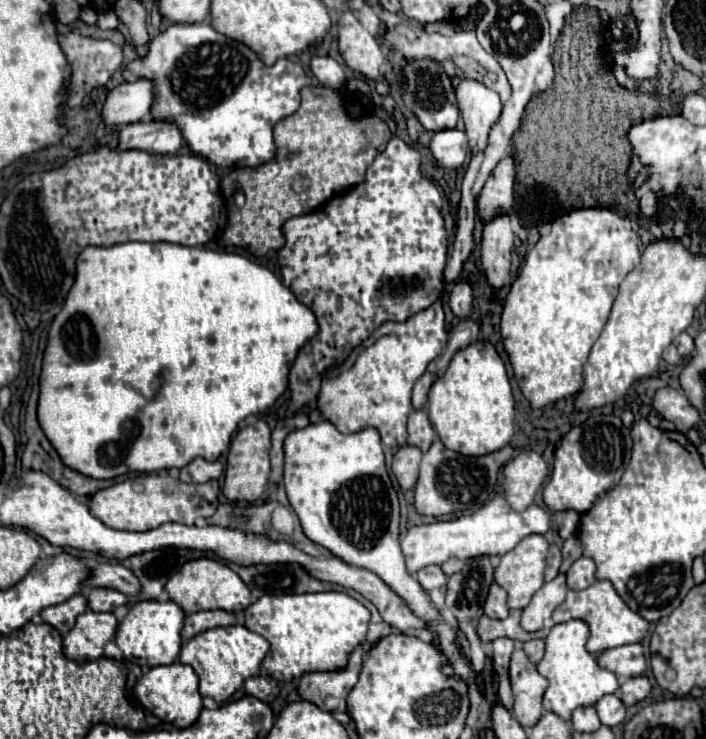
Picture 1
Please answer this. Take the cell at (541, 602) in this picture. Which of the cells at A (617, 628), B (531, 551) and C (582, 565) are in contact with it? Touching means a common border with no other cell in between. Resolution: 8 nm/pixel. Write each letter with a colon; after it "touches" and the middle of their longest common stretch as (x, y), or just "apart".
A: touches (558, 604)
B: touches (533, 595)
C: touches (566, 581)

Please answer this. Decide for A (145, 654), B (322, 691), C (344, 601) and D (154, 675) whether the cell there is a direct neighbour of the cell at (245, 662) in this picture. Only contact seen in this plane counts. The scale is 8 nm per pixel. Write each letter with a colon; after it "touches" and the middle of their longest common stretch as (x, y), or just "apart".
A: touches (179, 651)
B: apart
C: touches (263, 638)
D: touches (195, 674)

